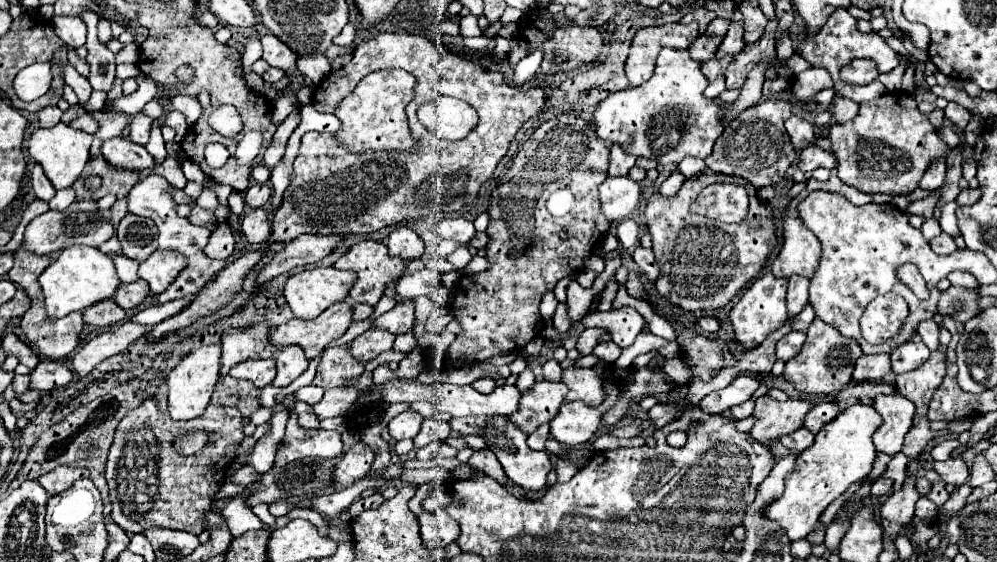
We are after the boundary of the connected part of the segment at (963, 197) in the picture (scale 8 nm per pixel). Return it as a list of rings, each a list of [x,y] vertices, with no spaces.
[[[966,188],[966,190],[962,190],[962,192],[958,194],[956,202],[958,202],[960,206],[962,206],[962,204],[974,204],[974,202],[978,202],[978,198],[980,198],[980,190]]]

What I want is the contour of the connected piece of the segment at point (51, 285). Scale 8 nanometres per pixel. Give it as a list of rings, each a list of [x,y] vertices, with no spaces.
[[[72,246],[66,248],[52,264],[42,272],[40,286],[46,298],[46,310],[52,318],[62,318],[74,310],[84,310],[102,300],[114,298],[116,288],[120,286],[116,266],[110,256],[102,254],[98,248],[90,246]]]

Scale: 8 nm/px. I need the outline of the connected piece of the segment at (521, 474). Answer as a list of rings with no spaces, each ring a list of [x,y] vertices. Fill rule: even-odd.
[[[492,422],[484,434],[484,440],[488,444],[488,448],[496,454],[496,458],[500,460],[506,476],[522,486],[524,490],[530,490],[530,492],[538,492],[546,486],[546,476],[548,472],[552,470],[552,462],[550,462],[550,456],[546,452],[536,452],[536,450],[530,450],[528,444],[526,444],[526,434],[522,434],[514,424],[510,422]]]

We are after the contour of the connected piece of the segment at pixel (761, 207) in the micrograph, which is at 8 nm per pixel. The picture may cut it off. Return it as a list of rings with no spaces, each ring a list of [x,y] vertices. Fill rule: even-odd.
[[[710,168],[696,178],[688,178],[672,198],[652,194],[644,214],[648,232],[652,234],[654,242],[652,250],[660,264],[660,276],[654,282],[656,290],[672,304],[690,312],[716,310],[730,304],[730,300],[760,274],[776,246],[776,222],[772,206],[760,202],[756,188],[744,178],[718,174]],[[716,182],[732,182],[748,190],[750,212],[744,222],[732,224],[732,228],[722,228],[722,224],[714,224],[710,218],[690,214],[690,202],[694,202],[698,192]]]

